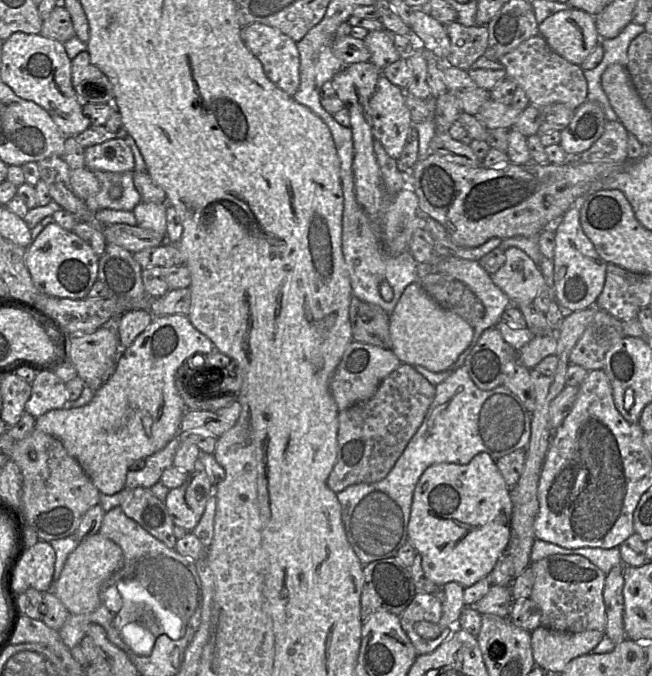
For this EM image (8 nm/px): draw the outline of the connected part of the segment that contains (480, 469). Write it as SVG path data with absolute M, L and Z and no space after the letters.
M488 453L474 456L468 464L438 463L421 475L413 495L408 523L408 542L421 556L425 575L439 586L456 582L464 589L488 576L508 545L513 504L510 488L496 460Z

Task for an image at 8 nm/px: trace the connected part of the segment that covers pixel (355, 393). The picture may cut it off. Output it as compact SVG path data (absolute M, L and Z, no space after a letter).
M352 341L347 346L329 385L330 392L339 411L373 397L380 383L401 364L400 359L390 348Z

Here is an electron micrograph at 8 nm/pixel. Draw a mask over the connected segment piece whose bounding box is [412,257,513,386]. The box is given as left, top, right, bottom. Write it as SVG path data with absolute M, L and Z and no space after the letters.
M447 257L442 259L437 265L435 265L435 271L441 274L449 275L453 277L454 279L464 283L466 286L468 286L484 305L485 314L483 318L474 327L474 336L471 341L471 344L459 356L458 360L454 363L454 365L450 369L442 372L432 372L423 366L412 365L415 367L415 369L419 373L421 373L434 386L438 385L439 383L442 383L454 371L456 371L458 368L460 368L461 366L465 364L468 355L471 353L472 349L477 344L481 334L486 329L496 326L500 322L503 312L510 305L513 305L511 300L508 298L508 296L493 283L491 279L491 275L481 267L478 261L459 259L455 257Z

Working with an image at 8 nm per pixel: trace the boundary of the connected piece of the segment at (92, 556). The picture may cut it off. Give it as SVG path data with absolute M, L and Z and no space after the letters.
M96 504L83 515L78 528L72 534L81 542L68 556L59 579L53 582L50 590L63 603L70 614L83 615L94 612L101 605L101 593L104 587L110 582L123 562L121 548L98 532L105 513L105 510L99 504Z

